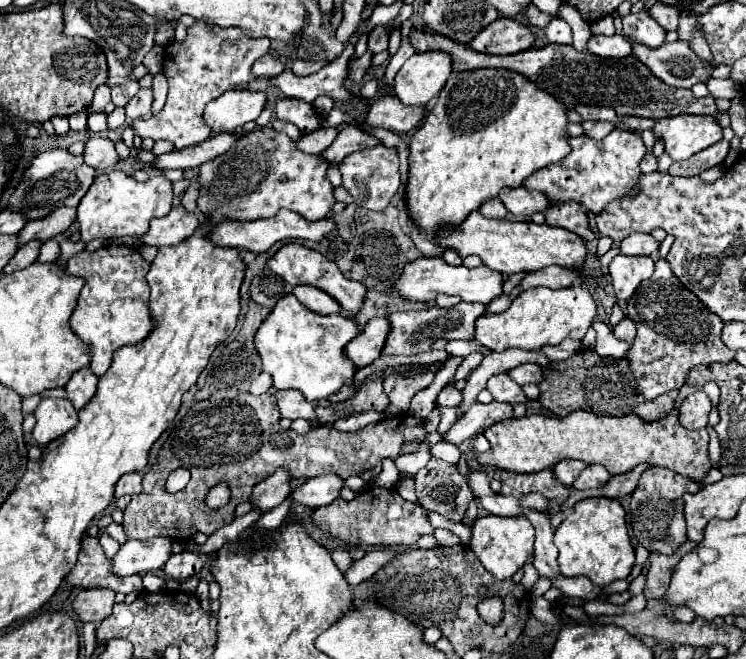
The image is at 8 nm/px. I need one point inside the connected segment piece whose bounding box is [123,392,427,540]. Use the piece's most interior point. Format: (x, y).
(238, 443)

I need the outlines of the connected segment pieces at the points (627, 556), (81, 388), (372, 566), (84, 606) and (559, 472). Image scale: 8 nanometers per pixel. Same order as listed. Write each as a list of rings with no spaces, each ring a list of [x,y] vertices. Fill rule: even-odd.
[[[585,498],[565,516],[553,538],[559,548],[559,570],[563,576],[587,576],[593,584],[607,586],[613,580],[627,578],[635,562],[635,550],[625,524],[625,510],[619,500]]]
[[[83,368],[71,376],[65,390],[67,390],[67,398],[73,402],[77,410],[81,410],[95,396],[97,382],[99,382],[99,376],[95,376],[89,368]]]
[[[373,548],[361,560],[351,562],[351,566],[347,568],[347,572],[343,576],[349,582],[349,586],[357,586],[359,582],[371,578],[379,568],[389,564],[393,560],[393,556],[395,556],[395,552],[389,548]]]
[[[105,588],[81,590],[73,600],[73,610],[81,622],[101,622],[111,614],[115,604],[115,592]]]
[[[561,460],[561,462],[553,468],[553,472],[555,472],[555,478],[559,478],[561,484],[571,486],[585,466],[587,466],[587,464],[581,462],[581,460]]]

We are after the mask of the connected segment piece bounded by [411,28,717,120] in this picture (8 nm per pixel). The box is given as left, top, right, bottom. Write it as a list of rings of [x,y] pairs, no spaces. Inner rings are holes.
[[[411,28],[411,46],[415,48],[415,52],[427,52],[427,50],[447,52],[451,56],[455,72],[465,72],[475,68],[505,68],[505,70],[519,72],[527,80],[533,80],[533,84],[543,88],[547,94],[555,96],[567,108],[575,108],[577,104],[607,106],[613,108],[617,116],[643,116],[653,120],[669,118],[677,114],[711,114],[711,116],[717,114],[717,106],[711,96],[695,98],[691,90],[665,86],[633,54],[623,60],[611,60],[611,58],[599,58],[587,50],[577,52],[571,46],[547,44],[543,48],[529,48],[511,56],[491,56],[491,54],[475,52],[473,48],[455,42],[447,36],[433,34],[433,32],[429,34],[417,28]]]

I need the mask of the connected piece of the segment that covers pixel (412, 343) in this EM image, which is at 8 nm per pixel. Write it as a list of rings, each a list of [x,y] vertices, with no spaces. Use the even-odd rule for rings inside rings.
[[[457,304],[453,308],[425,308],[425,310],[411,310],[411,312],[395,312],[389,314],[387,320],[391,324],[391,332],[387,334],[385,346],[381,350],[381,356],[415,356],[419,352],[429,352],[433,350],[433,344],[439,338],[447,340],[467,340],[473,336],[475,320],[483,314],[485,306],[483,304]],[[407,346],[407,348],[405,348]]]

